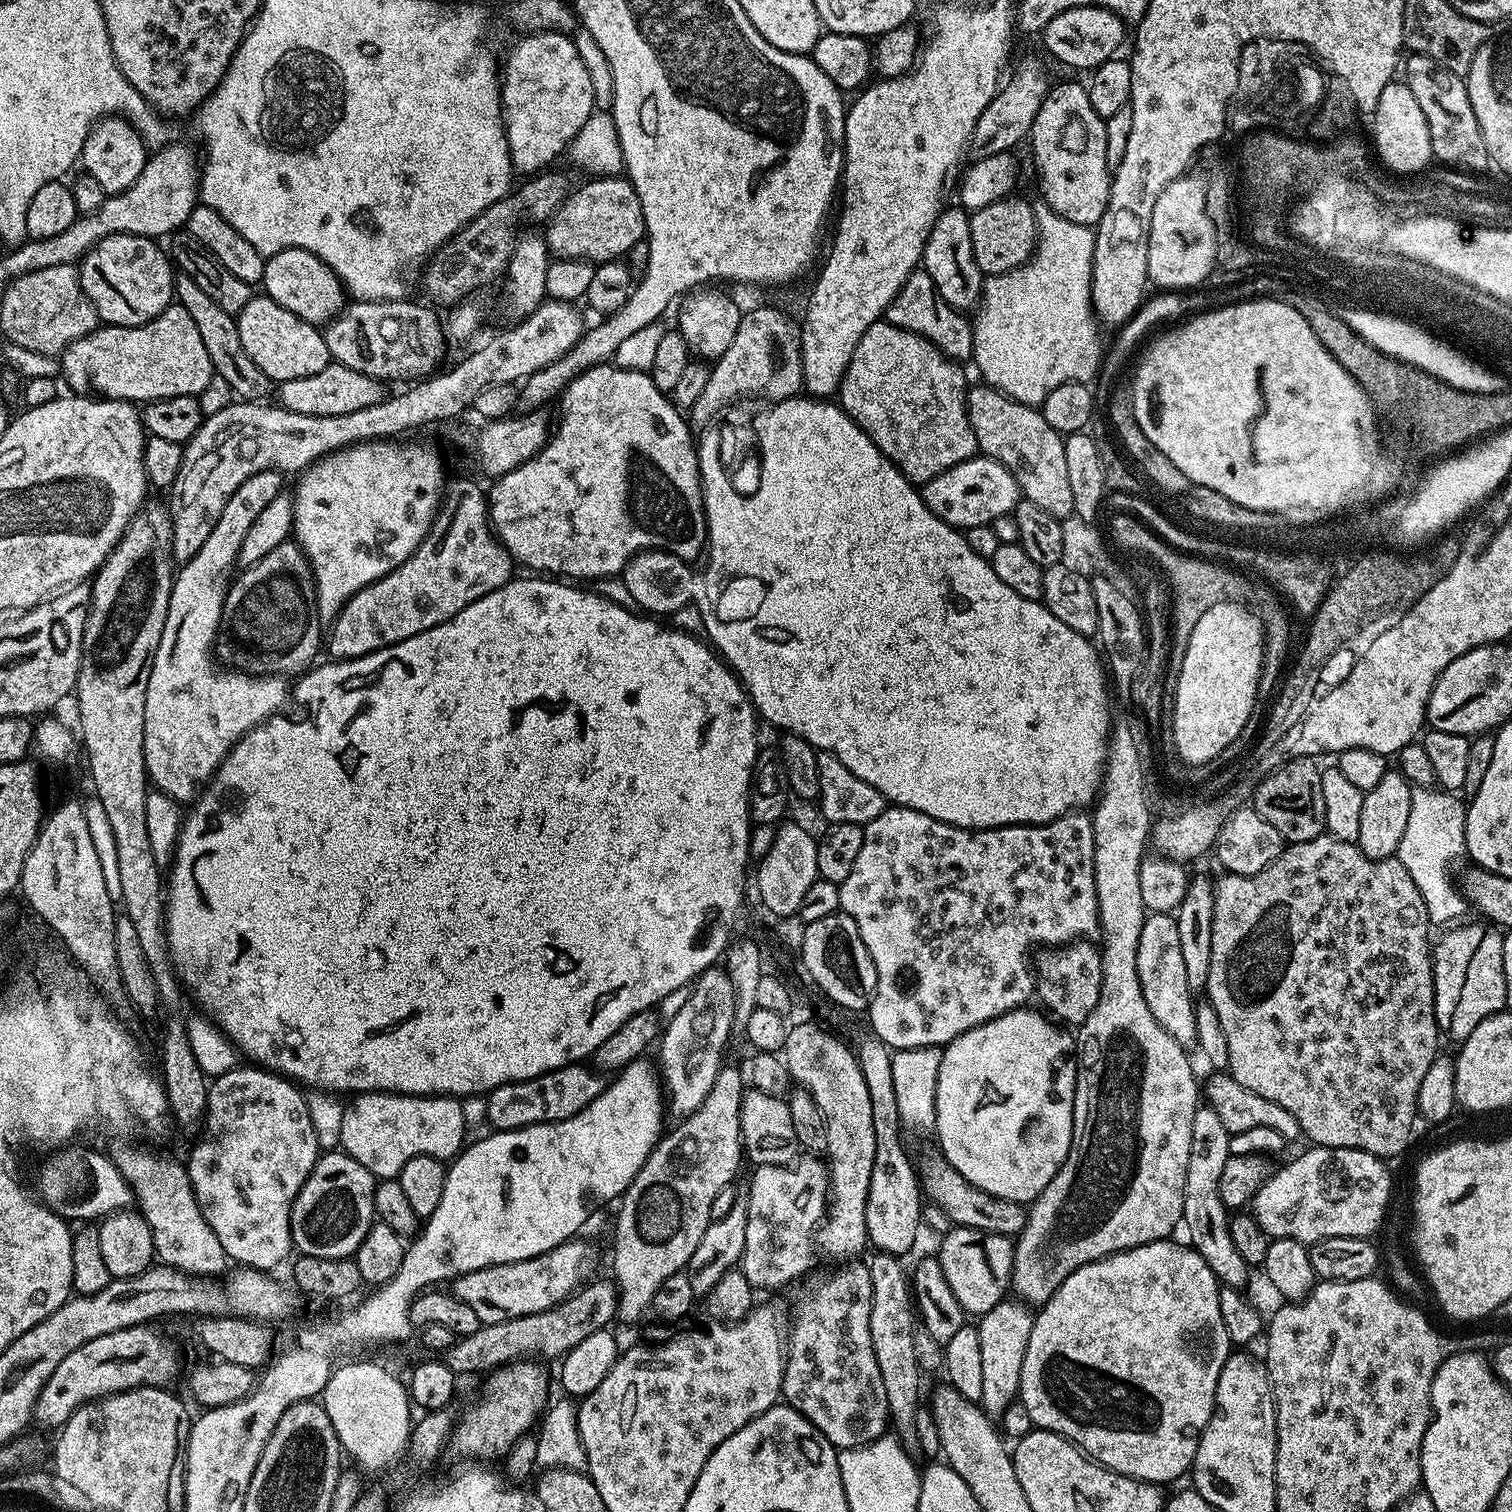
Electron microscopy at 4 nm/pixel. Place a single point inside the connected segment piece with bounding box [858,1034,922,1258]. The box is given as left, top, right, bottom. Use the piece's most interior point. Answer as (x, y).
(893, 1211)

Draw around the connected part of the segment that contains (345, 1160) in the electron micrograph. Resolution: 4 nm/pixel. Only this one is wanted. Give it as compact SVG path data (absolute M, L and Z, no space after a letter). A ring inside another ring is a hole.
M328 1150L317 1159L290 1214L292 1246L301 1256L352 1258L377 1219L374 1194L378 1180L343 1150Z

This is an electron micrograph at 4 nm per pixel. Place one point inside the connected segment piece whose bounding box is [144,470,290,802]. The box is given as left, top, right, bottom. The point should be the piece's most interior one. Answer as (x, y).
(196, 712)

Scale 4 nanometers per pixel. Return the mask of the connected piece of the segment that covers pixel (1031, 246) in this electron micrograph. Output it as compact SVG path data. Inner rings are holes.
M1005 198L998 200L971 213L970 242L974 246L974 258L981 272L988 276L997 276L1014 270L1026 263L1036 248L1036 210L1024 200Z

